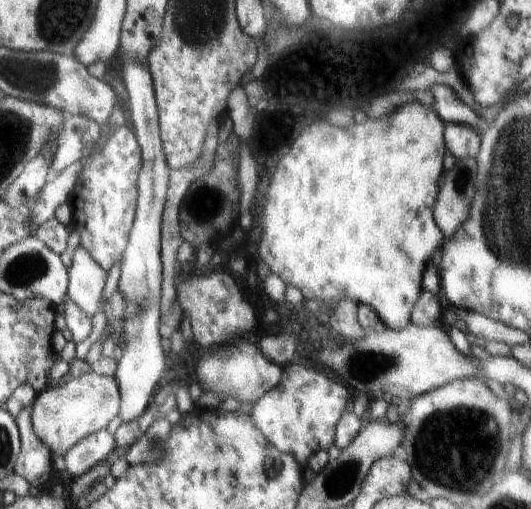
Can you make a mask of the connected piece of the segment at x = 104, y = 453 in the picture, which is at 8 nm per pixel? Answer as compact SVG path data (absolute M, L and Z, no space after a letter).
M107 429L91 433L73 445L63 456L67 472L73 479L80 477L106 460L116 446L115 437Z

